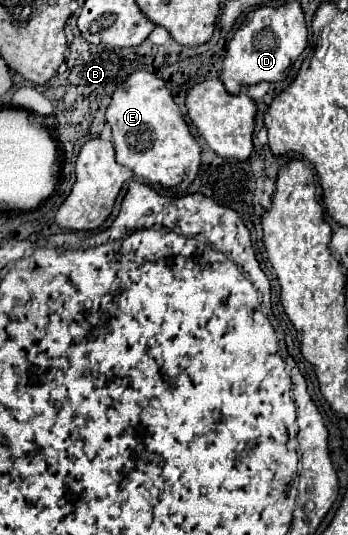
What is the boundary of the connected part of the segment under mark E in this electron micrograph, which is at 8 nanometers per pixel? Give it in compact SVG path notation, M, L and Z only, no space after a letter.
M138 70L128 76L126 84L118 86L106 110L106 120L112 126L116 162L128 166L134 176L162 184L166 188L188 188L200 170L200 144L186 126L180 108L172 100L164 80L148 70Z

